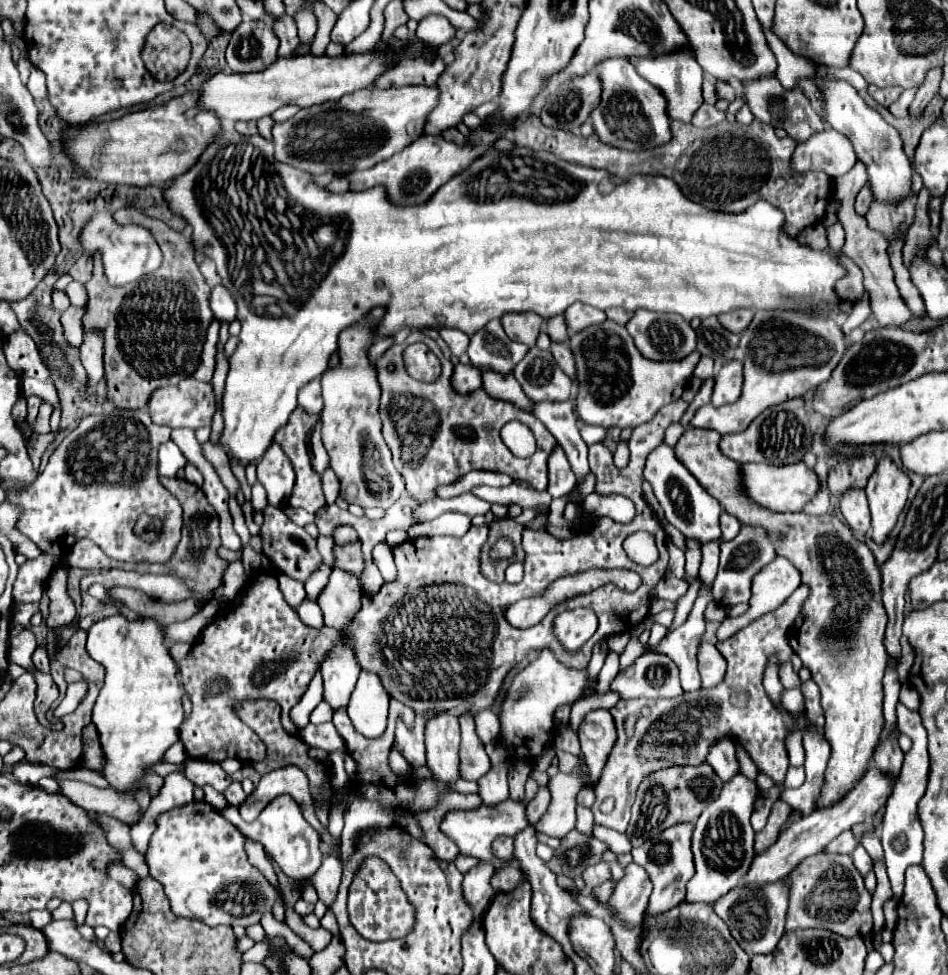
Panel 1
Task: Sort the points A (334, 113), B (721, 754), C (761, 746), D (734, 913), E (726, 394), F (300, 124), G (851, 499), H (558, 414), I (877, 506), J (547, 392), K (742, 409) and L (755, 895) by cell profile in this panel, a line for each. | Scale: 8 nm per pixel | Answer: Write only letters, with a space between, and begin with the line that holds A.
A F
B
C
D L
E
G
H
I
J
K

